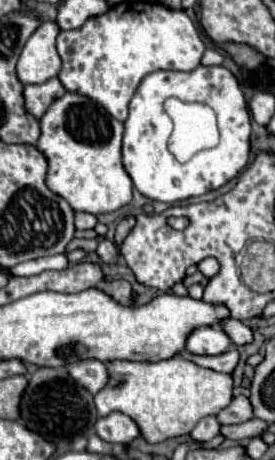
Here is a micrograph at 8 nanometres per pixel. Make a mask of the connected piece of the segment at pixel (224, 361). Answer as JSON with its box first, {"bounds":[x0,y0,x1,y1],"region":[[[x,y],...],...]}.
{"bounds":[181,348,239,374],"region":[[[231,348],[231,350],[227,350],[225,354],[219,354],[219,356],[191,356],[189,352],[183,352],[181,356],[193,360],[199,366],[211,368],[215,372],[225,372],[225,374],[233,374],[235,366],[239,364],[239,352],[237,352],[237,348]]]}

